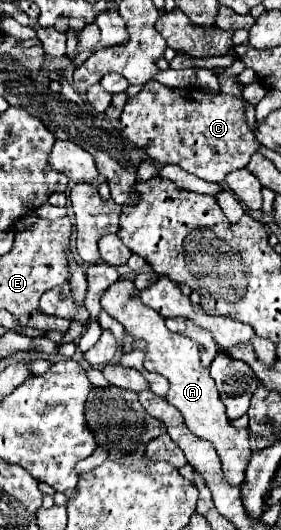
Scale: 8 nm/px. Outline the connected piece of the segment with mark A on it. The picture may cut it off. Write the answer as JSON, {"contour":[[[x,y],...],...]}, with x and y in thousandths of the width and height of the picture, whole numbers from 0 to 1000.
{"contour":[[[452,525],[416,528],[359,558],[359,577],[395,600],[409,600],[445,619],[445,638],[438,638],[438,664],[445,668],[473,660],[480,642],[516,642],[516,649],[523,649],[516,698],[559,702],[601,717],[609,732],[601,732],[601,743],[587,747],[594,758],[651,781],[651,792],[687,819],[701,819],[722,830],[744,830],[765,842],[765,849],[794,872],[794,891],[801,891],[808,909],[822,917],[865,917],[872,883],[879,883],[886,860],[893,860],[886,819],[872,808],[829,808],[822,804],[822,796],[801,781],[801,766],[779,755],[765,721],[744,709],[744,698],[722,694],[722,687],[708,679],[701,645],[687,645],[665,634],[601,626],[587,615],[587,604],[566,592],[552,592],[552,589],[530,592],[530,581],[502,570],[495,547]]]}

